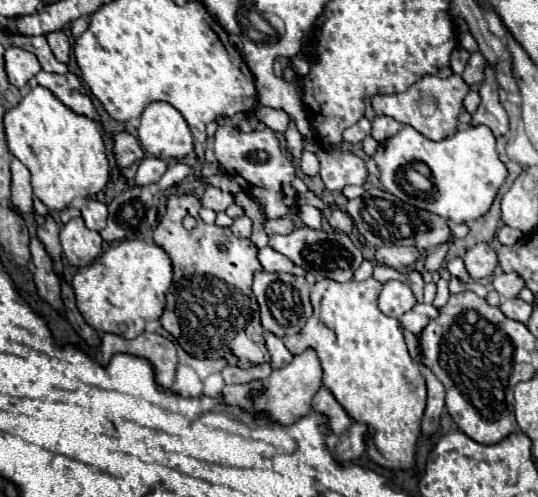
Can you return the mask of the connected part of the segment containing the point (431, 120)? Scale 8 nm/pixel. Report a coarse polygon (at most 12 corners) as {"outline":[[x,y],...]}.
{"outline":[[426,75],[372,107],[432,141],[458,131],[462,75]]}

